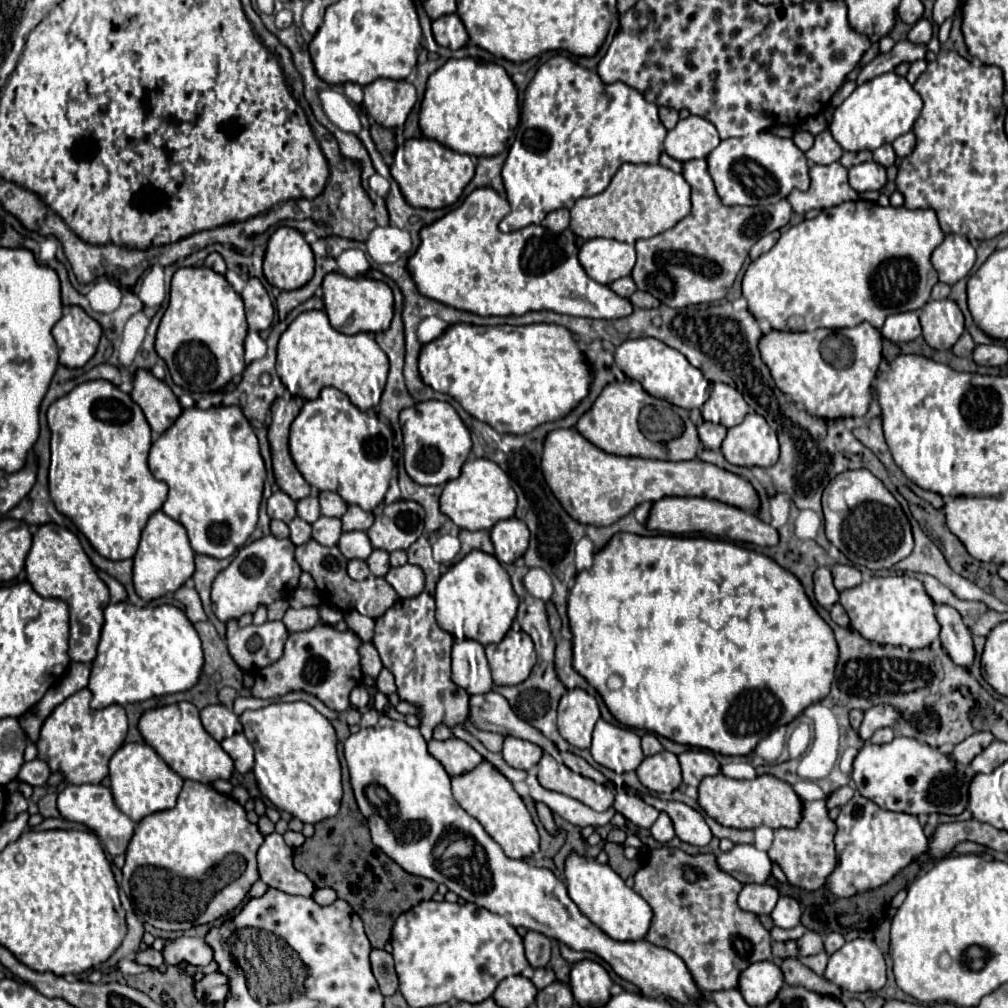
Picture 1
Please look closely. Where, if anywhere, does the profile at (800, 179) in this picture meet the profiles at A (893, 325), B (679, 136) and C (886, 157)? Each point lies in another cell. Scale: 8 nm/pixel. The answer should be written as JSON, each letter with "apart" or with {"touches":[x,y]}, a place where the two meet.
{"A":"apart","B":{"touches":[712,149]},"C":"apart"}

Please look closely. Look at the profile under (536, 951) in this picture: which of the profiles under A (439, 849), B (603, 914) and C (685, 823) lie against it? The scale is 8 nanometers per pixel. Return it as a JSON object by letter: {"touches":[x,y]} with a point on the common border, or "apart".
{"A":{"touches":[541,933]},"B":"apart","C":"apart"}

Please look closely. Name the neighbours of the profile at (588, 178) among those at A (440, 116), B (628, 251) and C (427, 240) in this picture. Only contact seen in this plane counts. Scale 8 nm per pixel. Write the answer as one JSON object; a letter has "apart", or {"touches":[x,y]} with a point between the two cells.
{"A":{"touches":[518,122]},"B":"apart","C":{"touches":[506,215]}}

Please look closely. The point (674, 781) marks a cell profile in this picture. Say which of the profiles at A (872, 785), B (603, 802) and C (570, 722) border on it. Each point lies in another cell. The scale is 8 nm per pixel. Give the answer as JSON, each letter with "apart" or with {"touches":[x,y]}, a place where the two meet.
{"A":"apart","B":"apart","C":"apart"}

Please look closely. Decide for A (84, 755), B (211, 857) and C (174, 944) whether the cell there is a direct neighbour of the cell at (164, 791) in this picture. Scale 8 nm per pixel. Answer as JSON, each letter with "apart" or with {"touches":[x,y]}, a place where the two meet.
{"A":{"touches":[111,756]},"B":{"touches":[164,809]},"C":"apart"}

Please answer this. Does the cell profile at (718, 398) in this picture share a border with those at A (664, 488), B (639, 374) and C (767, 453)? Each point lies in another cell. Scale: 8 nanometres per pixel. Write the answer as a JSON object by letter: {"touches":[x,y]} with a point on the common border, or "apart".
{"A":"apart","B":{"touches":[709,395]},"C":{"touches":[739,423]}}

